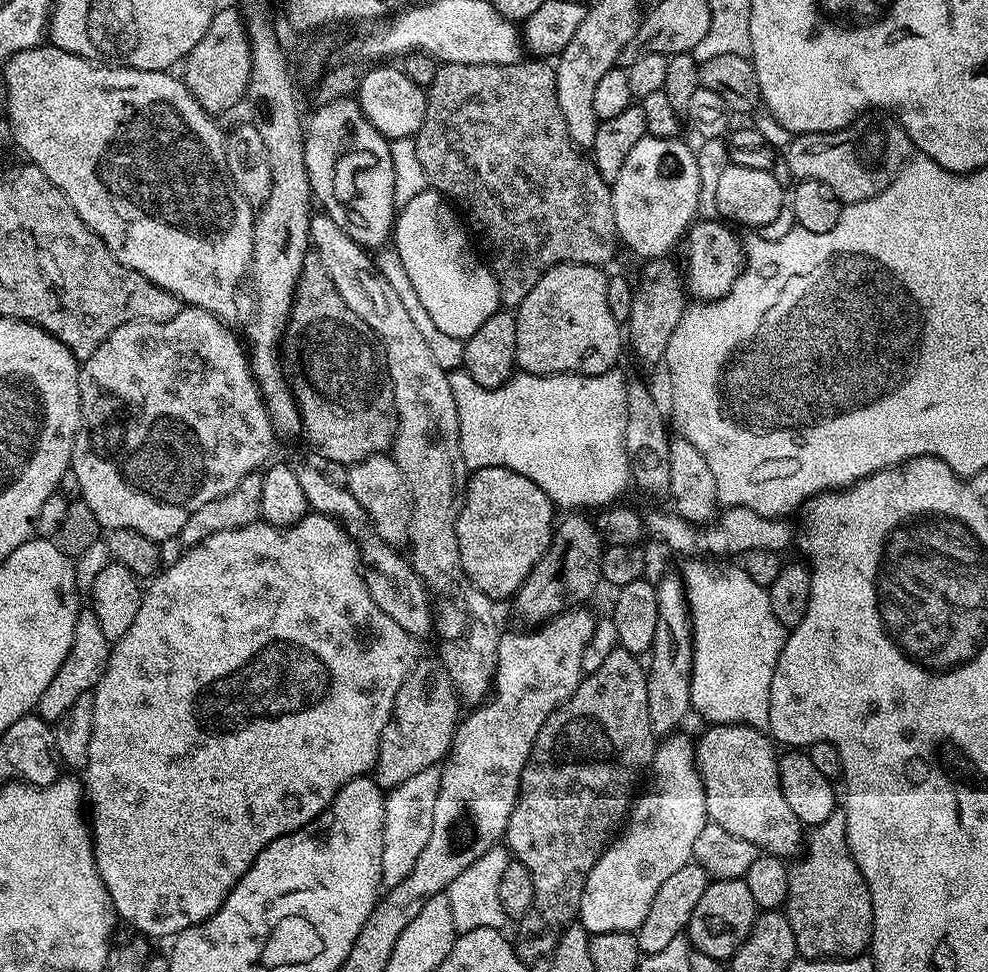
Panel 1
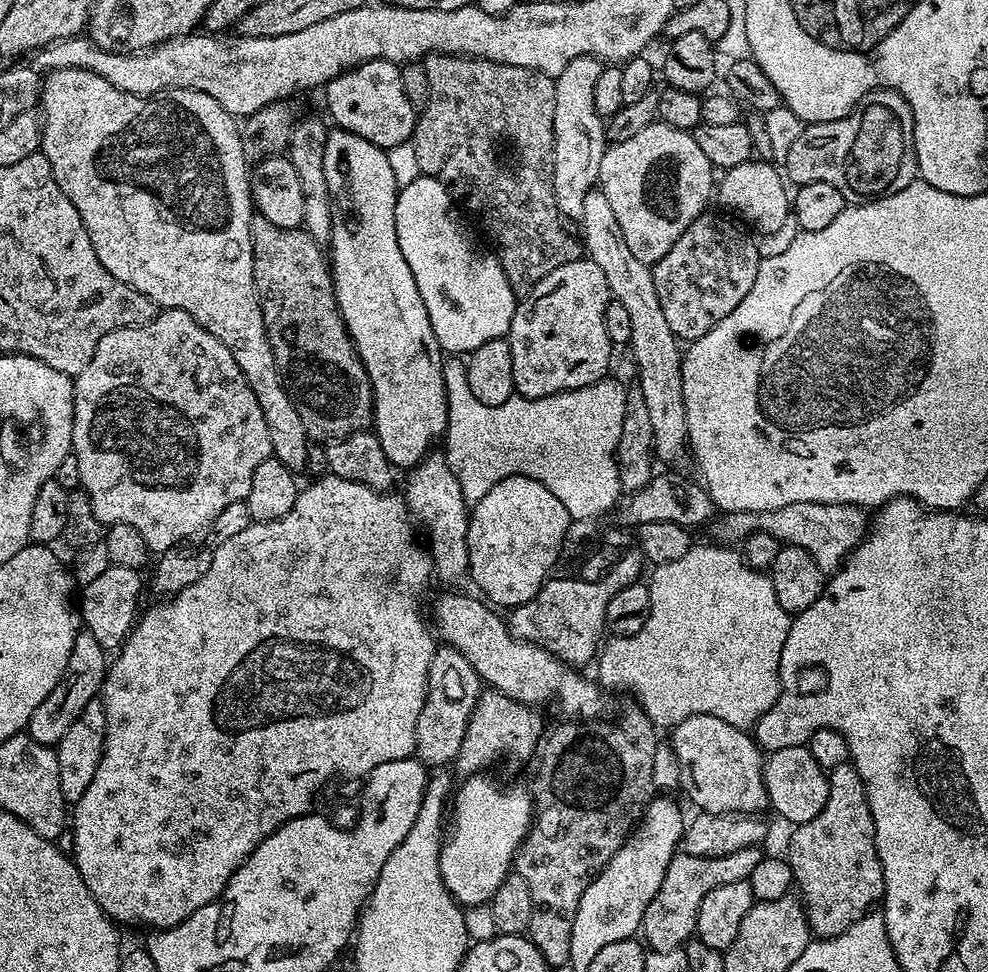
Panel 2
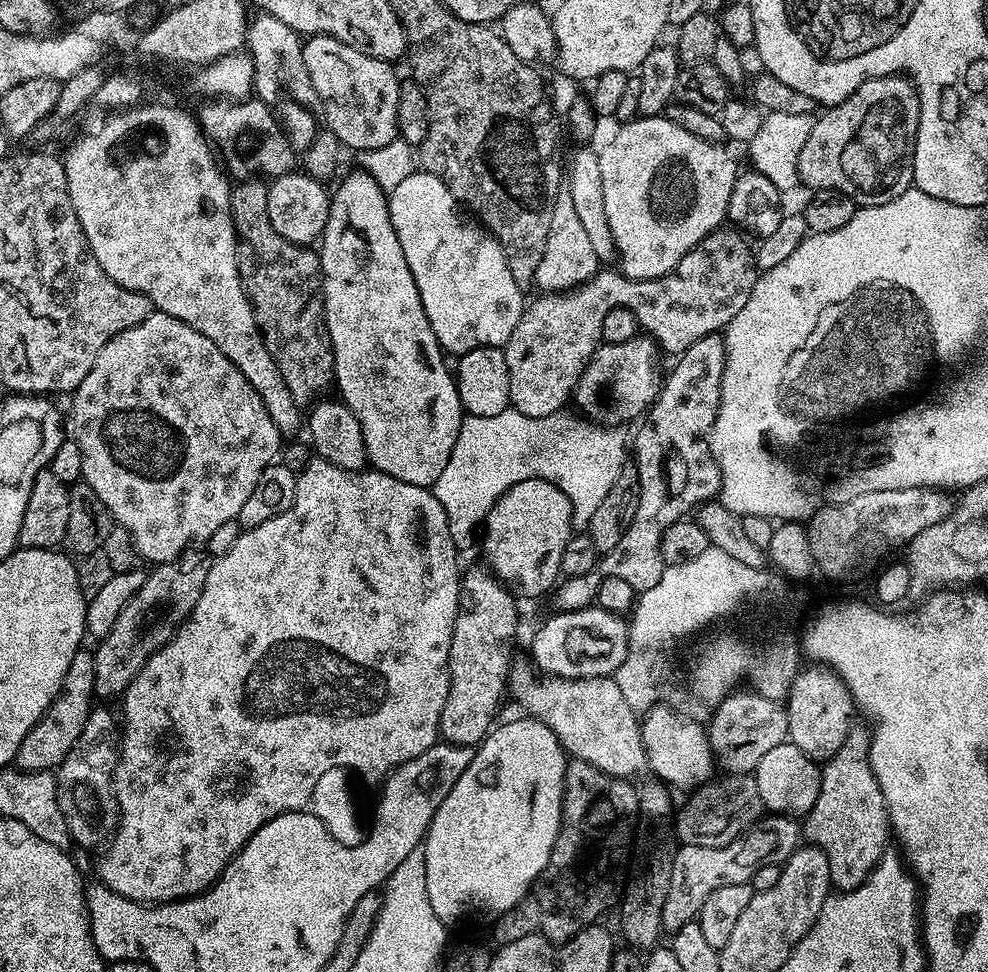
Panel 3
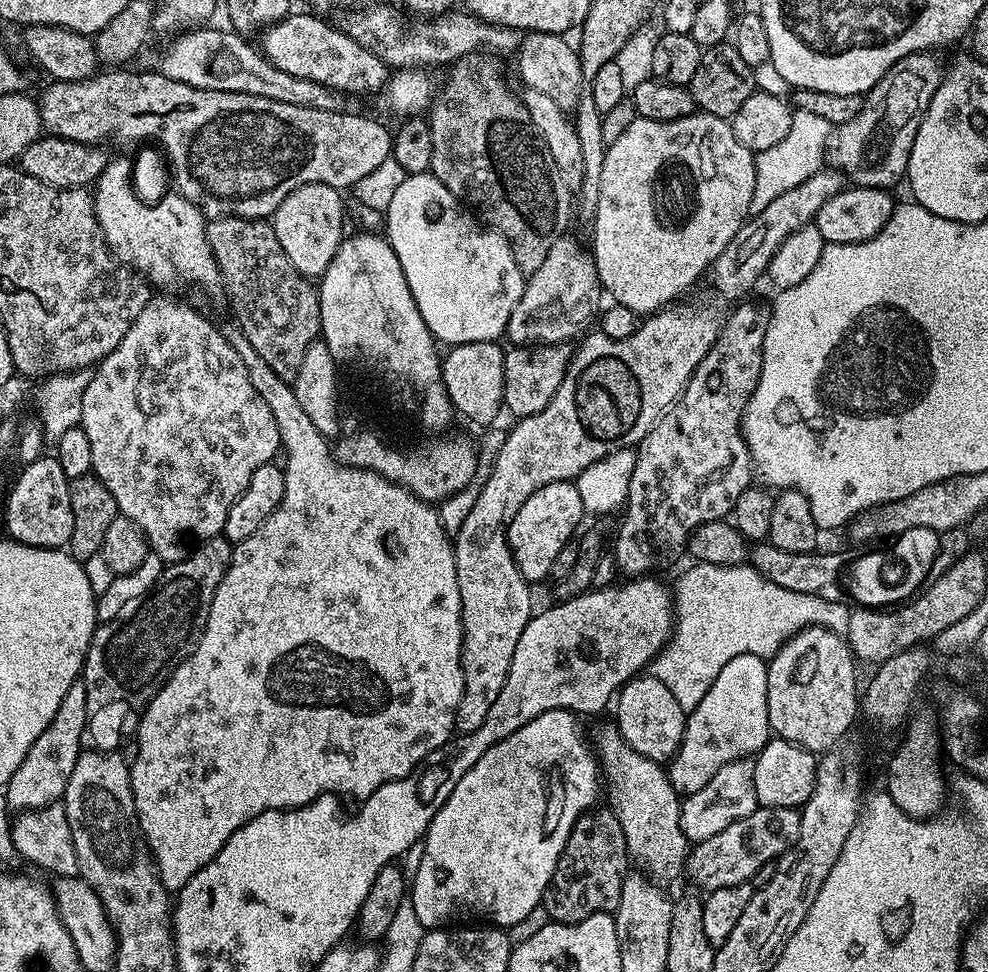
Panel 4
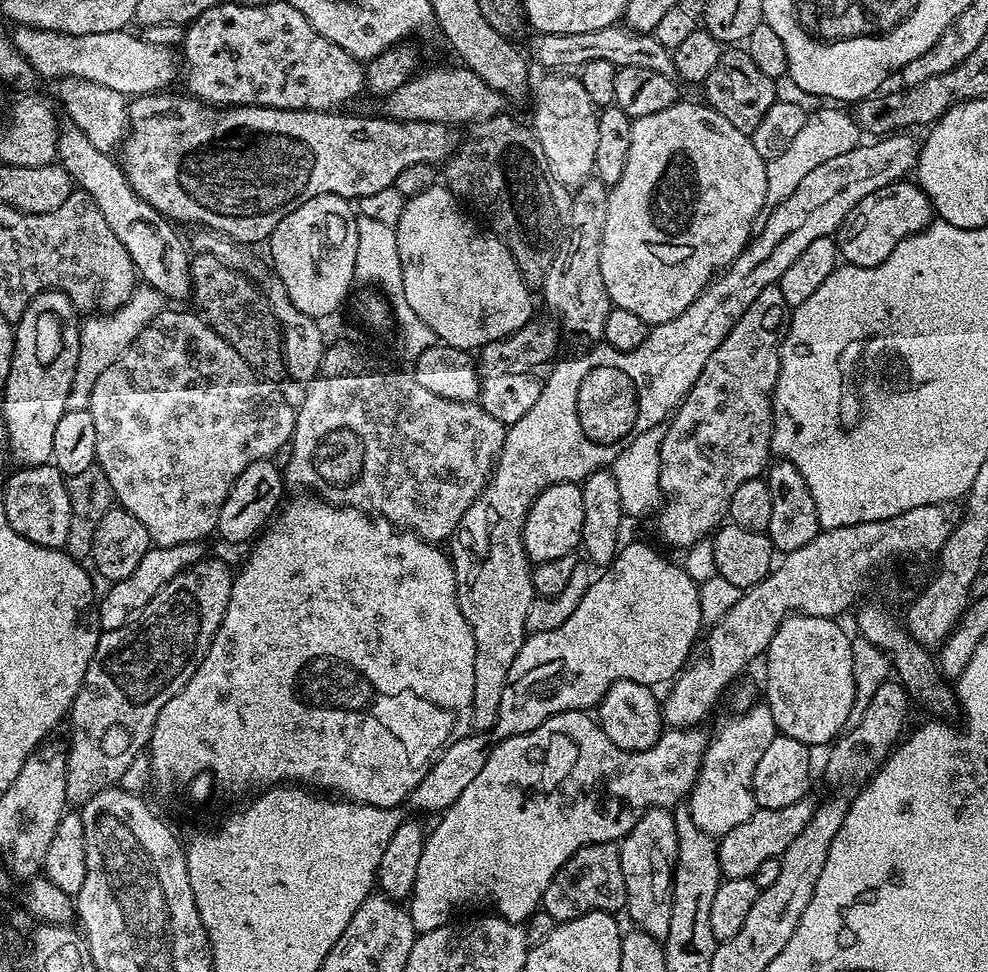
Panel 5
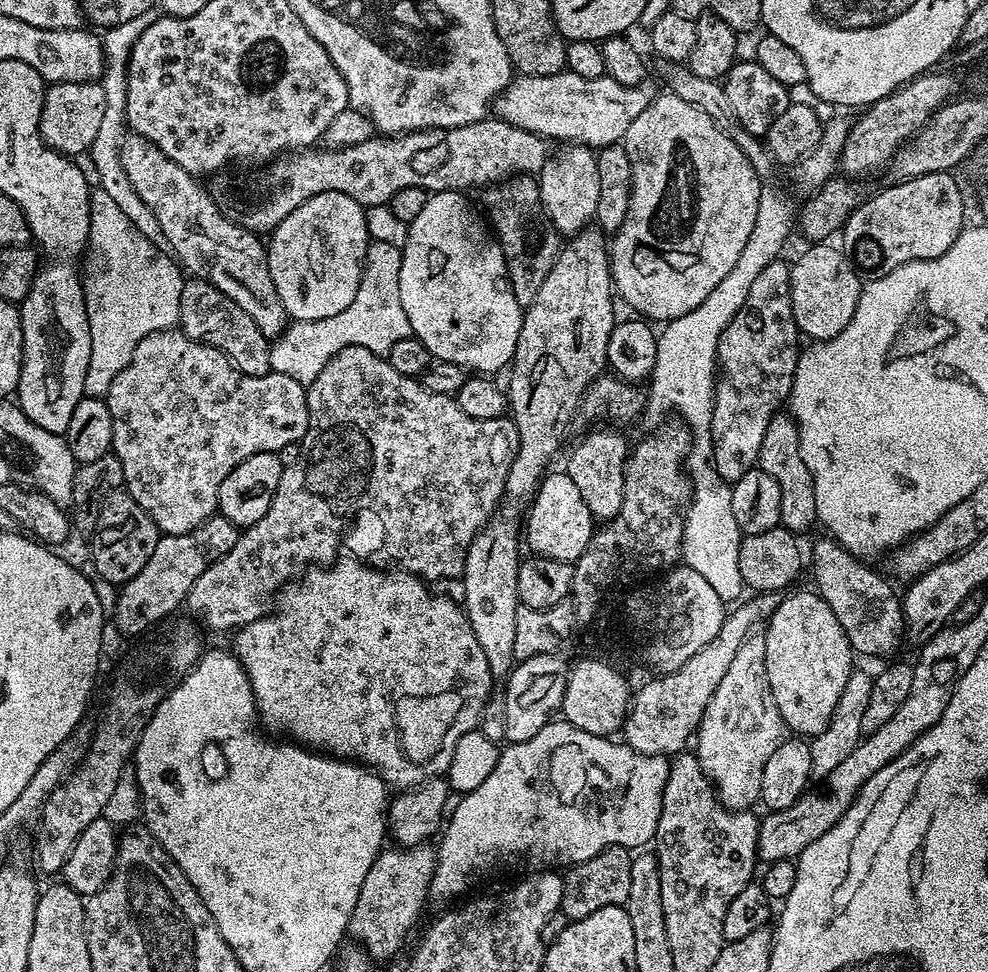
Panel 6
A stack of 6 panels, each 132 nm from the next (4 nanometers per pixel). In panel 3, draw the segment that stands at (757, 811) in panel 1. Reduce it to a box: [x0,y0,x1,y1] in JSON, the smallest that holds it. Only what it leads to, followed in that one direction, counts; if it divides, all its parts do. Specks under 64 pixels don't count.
[640,704,718,790]

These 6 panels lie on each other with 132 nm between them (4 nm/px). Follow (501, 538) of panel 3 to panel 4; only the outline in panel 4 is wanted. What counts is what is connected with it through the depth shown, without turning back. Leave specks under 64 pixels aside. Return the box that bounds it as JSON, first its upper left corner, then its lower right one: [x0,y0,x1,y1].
[508,480,585,581]

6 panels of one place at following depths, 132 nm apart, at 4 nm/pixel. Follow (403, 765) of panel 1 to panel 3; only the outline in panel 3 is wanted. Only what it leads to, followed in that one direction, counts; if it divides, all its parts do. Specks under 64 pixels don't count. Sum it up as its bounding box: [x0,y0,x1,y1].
[440,567,520,745]

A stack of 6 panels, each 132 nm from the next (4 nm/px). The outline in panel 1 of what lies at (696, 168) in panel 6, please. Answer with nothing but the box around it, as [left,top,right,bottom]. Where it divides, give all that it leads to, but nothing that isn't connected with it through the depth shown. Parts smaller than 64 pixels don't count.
[611,135,699,262]

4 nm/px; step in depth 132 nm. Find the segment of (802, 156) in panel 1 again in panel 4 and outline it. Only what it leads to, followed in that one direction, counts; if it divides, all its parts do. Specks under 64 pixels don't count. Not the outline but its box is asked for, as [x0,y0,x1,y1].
[827,51,942,189]

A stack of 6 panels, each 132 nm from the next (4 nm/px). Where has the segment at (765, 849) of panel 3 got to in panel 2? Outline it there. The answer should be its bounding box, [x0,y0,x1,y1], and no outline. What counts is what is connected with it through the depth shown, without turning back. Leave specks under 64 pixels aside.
[640,847,761,952]

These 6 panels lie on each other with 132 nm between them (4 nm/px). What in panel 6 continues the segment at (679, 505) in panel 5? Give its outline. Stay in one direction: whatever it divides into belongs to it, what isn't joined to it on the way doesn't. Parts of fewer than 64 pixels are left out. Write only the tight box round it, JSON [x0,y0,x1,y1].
[711,258,802,482]

